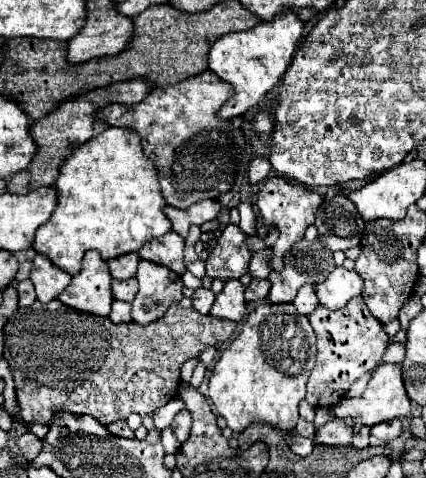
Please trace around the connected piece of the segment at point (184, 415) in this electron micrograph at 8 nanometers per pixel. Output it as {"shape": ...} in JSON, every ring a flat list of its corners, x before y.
{"shape":[[181,410,173,422,171,422,171,428,177,436,177,440,183,444,187,438,189,438,189,432,191,432,191,414,187,410]]}

